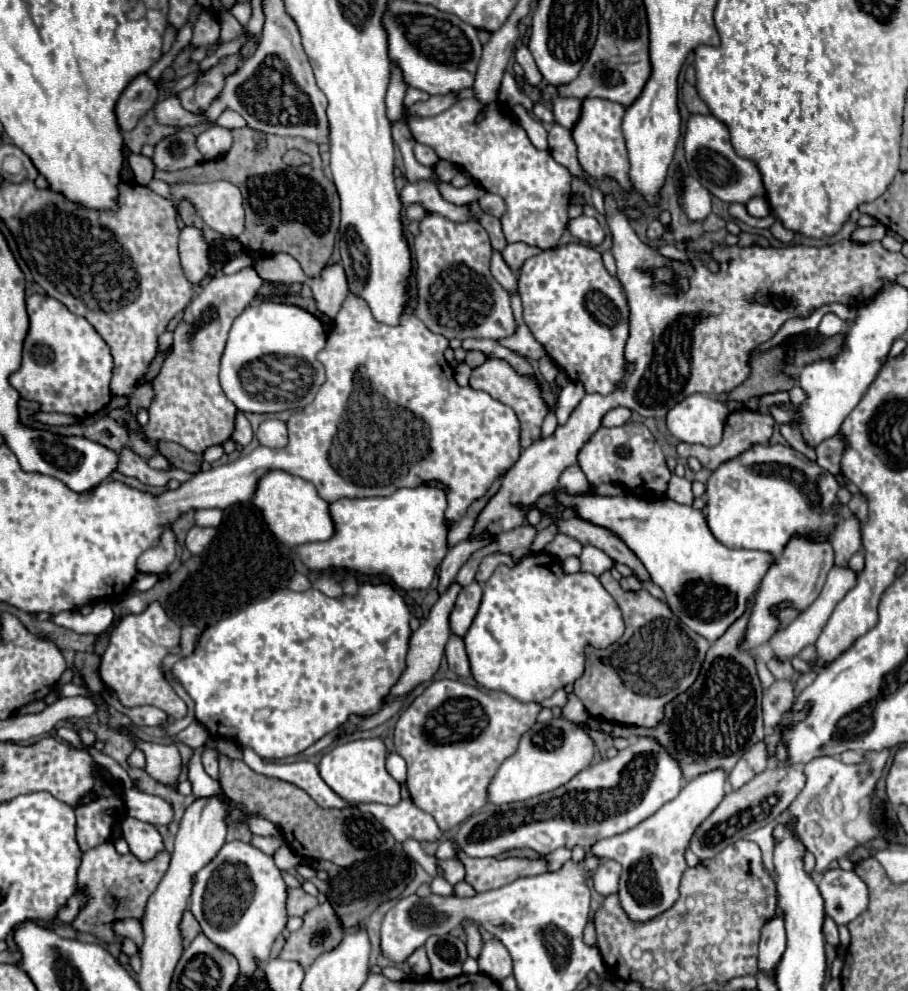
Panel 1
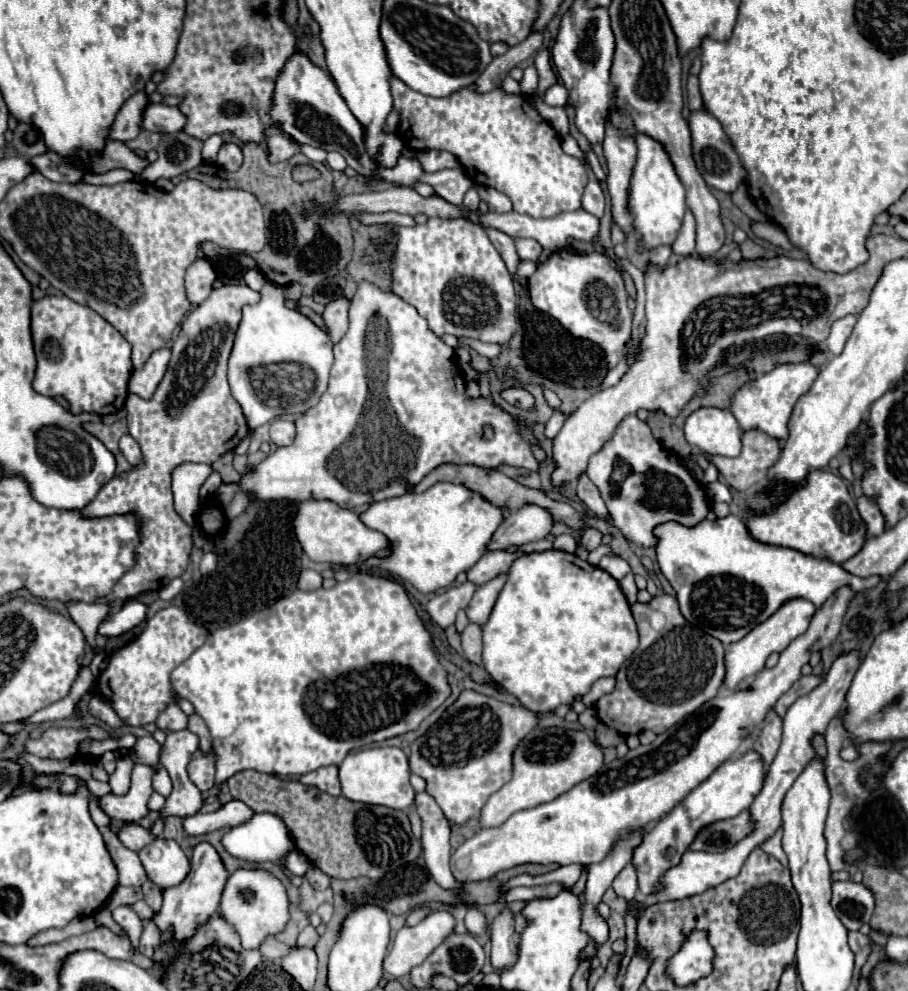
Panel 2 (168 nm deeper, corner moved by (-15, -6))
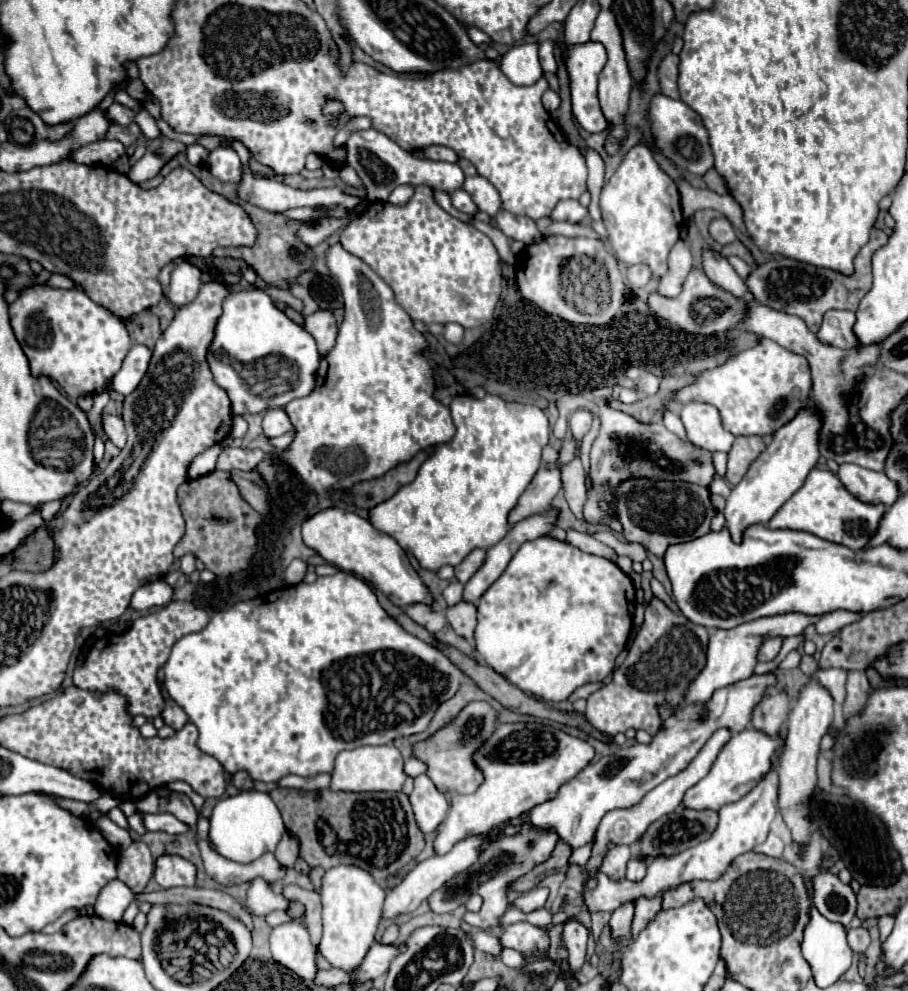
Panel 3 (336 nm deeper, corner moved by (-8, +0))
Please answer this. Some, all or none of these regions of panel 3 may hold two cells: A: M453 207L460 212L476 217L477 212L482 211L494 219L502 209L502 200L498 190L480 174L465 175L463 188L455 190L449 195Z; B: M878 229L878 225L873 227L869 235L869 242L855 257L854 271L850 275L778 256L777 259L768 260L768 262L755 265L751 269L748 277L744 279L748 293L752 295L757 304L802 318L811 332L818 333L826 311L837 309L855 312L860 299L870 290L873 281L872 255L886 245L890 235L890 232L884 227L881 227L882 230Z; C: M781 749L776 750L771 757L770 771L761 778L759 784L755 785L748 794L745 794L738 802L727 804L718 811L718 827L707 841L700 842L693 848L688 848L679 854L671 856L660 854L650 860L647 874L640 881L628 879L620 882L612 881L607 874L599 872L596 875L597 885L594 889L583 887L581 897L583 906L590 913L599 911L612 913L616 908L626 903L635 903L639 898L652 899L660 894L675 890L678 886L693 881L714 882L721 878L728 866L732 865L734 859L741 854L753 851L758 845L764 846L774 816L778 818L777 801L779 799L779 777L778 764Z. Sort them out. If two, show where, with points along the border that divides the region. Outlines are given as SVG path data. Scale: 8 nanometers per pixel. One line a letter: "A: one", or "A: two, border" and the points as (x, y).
A: two, border (463, 188), (471, 199), (479, 210)
B: one
C: one

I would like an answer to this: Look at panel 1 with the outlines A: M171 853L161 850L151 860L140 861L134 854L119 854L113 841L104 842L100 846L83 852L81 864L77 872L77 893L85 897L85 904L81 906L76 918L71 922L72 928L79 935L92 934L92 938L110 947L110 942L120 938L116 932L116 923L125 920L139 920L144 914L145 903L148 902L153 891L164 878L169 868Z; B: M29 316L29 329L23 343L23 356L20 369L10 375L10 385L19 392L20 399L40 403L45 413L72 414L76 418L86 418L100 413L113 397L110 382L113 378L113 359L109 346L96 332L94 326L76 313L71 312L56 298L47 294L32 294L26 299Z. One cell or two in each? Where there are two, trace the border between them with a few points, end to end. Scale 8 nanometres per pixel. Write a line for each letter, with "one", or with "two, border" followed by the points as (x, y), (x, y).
A: one
B: one

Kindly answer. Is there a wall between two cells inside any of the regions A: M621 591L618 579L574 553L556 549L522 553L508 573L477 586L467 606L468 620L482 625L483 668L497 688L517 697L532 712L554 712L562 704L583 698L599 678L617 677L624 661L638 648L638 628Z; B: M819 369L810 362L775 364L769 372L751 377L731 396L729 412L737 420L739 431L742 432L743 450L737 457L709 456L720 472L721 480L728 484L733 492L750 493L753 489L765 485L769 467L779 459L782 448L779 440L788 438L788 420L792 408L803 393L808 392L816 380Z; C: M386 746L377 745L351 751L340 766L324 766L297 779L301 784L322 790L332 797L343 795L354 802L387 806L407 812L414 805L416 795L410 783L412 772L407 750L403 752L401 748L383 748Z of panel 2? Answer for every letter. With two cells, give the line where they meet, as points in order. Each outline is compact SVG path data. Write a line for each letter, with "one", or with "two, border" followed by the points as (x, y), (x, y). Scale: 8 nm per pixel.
A: two, border (508, 573), (486, 621), (481, 624)
B: two, border (742, 435), (754, 429), (762, 431), (778, 441)
C: two, border (338, 767), (337, 774), (342, 794)

